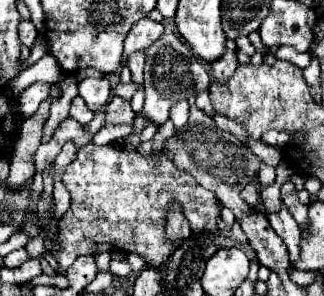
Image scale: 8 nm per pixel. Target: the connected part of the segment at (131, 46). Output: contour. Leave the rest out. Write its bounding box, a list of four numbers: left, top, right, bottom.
[122,19,164,67]

